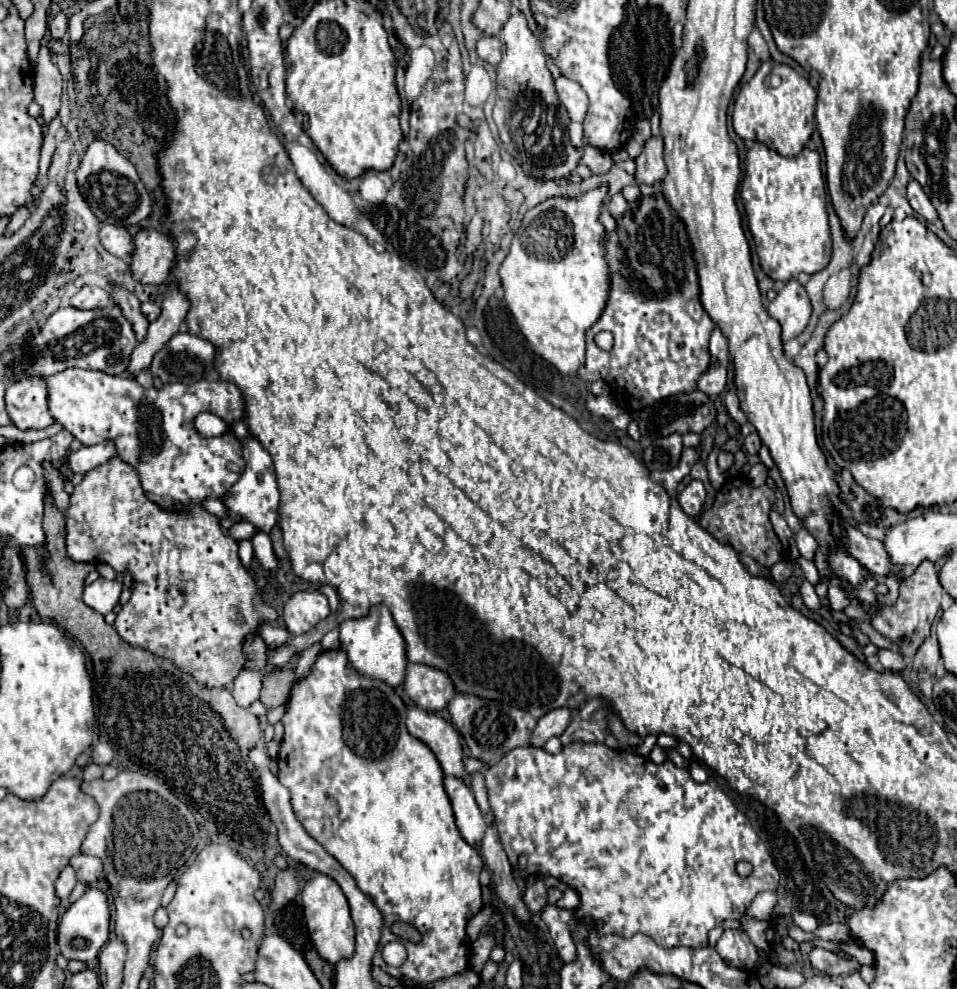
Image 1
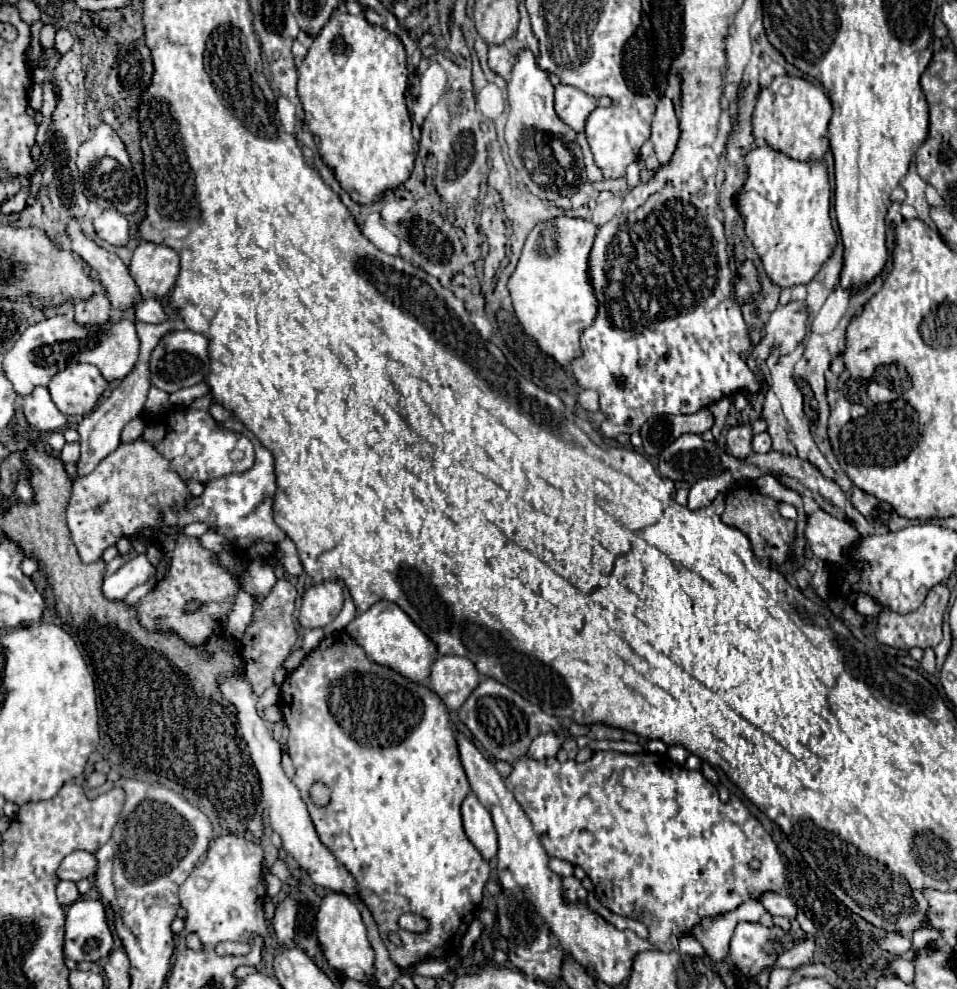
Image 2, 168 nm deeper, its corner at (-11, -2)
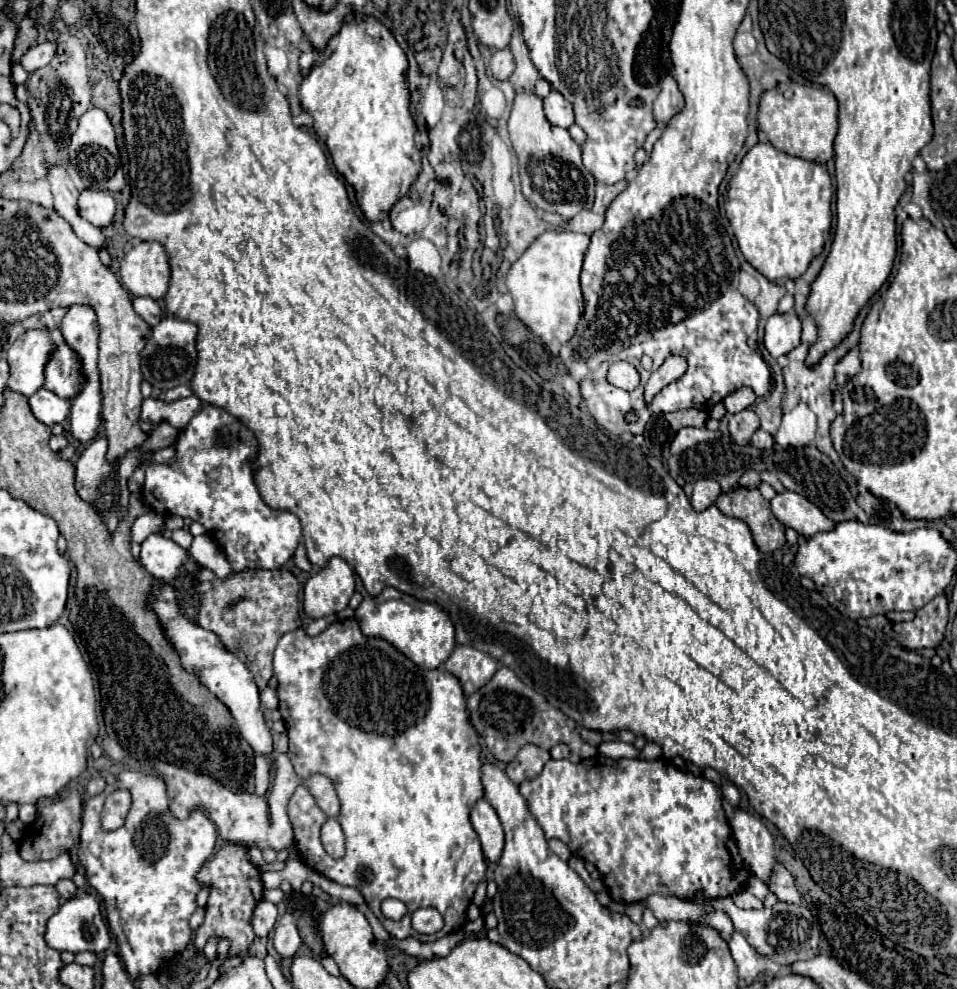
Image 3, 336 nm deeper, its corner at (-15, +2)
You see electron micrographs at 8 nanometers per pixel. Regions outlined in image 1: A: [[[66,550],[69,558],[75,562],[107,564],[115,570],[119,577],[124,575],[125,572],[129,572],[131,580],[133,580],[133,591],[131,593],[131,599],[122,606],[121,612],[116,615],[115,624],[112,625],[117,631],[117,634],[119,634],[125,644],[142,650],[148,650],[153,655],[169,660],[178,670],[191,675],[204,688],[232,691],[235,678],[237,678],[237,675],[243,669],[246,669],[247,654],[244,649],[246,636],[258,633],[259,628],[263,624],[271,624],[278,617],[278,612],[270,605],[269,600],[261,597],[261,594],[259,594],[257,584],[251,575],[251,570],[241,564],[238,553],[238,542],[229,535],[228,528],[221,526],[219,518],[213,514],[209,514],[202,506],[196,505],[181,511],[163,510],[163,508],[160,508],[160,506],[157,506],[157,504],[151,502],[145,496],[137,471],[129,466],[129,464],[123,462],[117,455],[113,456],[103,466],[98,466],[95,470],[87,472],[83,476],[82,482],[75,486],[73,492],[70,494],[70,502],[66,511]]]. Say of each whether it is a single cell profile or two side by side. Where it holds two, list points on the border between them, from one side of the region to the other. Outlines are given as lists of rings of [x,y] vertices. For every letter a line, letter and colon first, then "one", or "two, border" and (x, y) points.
A: one

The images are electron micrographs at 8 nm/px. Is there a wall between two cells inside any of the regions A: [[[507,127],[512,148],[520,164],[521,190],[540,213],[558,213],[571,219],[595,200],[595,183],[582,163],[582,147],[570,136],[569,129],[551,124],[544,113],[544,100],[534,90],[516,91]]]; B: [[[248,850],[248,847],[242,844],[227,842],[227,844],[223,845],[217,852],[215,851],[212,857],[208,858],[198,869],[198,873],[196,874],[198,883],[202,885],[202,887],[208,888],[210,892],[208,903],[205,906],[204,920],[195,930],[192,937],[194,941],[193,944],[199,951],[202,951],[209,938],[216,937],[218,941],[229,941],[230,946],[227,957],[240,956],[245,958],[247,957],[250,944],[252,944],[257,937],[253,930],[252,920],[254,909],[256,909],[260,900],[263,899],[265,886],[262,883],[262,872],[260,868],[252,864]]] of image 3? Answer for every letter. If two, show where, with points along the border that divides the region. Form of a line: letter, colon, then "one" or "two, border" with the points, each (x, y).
A: one
B: one

